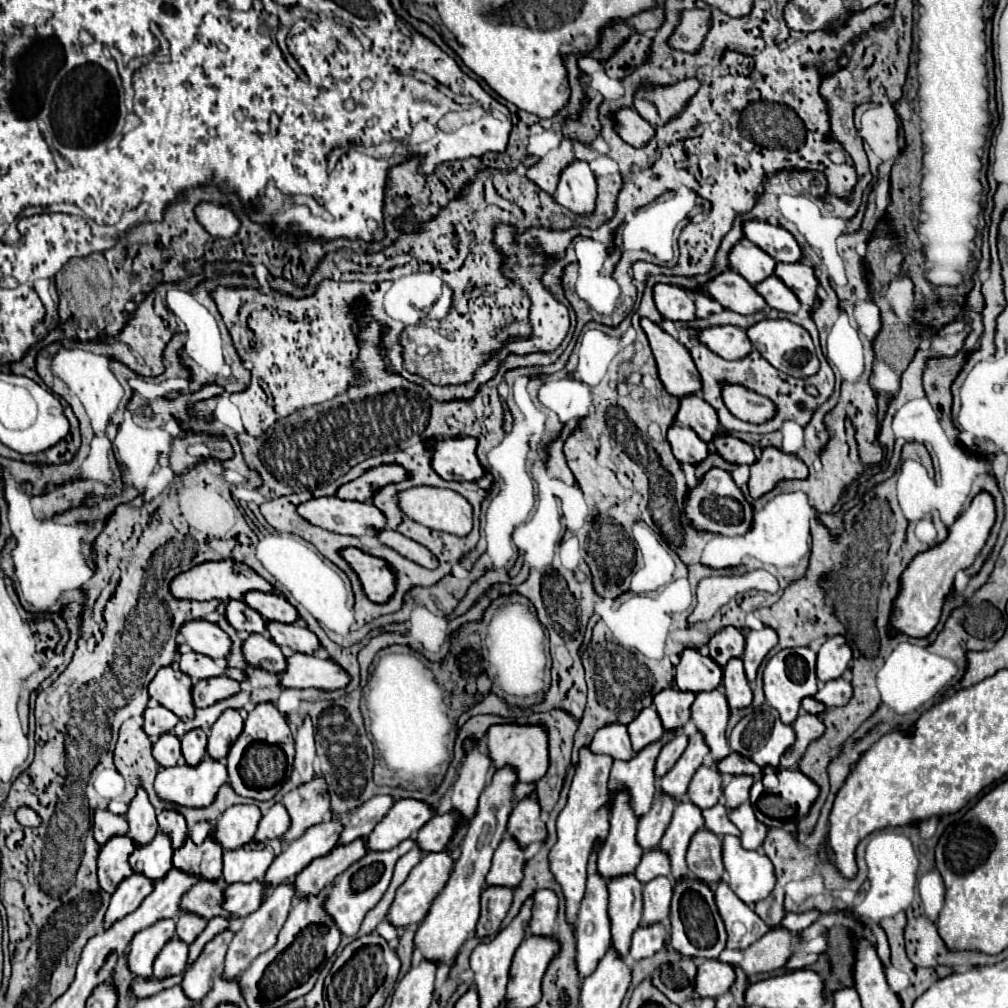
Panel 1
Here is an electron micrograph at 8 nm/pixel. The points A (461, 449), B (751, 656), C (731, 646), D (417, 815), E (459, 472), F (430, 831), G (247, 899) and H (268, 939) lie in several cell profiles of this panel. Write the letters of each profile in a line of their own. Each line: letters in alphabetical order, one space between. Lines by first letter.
A E
B
C
D
F
G
H

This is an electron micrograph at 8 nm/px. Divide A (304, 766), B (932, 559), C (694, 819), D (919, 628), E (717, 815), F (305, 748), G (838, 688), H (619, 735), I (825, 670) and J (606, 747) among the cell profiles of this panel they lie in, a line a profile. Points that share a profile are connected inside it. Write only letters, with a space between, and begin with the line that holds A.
A F
B D
C
E
G
H J
I

